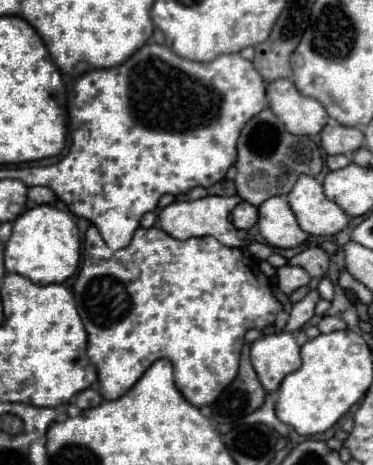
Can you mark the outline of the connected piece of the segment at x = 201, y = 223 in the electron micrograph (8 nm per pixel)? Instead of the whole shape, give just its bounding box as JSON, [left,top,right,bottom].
[159,196,337,261]

